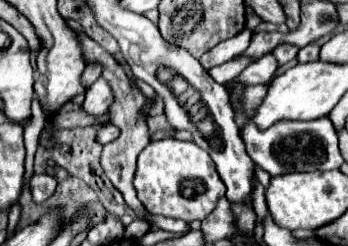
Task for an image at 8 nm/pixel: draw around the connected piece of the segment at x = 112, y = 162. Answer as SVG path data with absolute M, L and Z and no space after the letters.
M104 50L104 72L102 76L110 82L112 90L114 90L114 104L110 106L110 116L112 116L112 124L120 128L120 136L118 140L106 144L102 148L102 154L100 154L100 162L102 162L102 170L104 174L108 176L108 180L114 184L114 188L120 190L120 194L124 196L126 204L136 212L138 218L144 218L146 210L144 206L140 204L140 200L136 198L136 190L132 188L132 178L134 178L134 172L136 172L136 158L138 154L150 144L150 132L148 132L148 126L146 126L146 116L142 114L142 108L144 108L144 102L146 102L146 96L140 94L140 90L132 84L132 80L126 76L124 68L118 64L118 60L114 56L110 56L106 50Z

